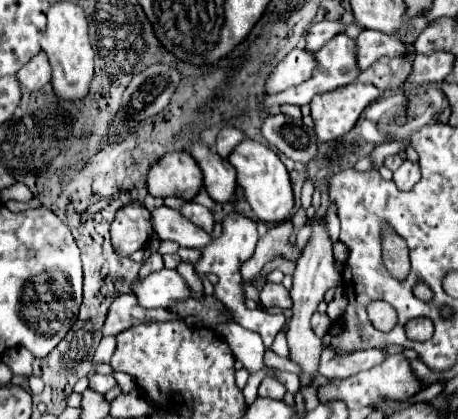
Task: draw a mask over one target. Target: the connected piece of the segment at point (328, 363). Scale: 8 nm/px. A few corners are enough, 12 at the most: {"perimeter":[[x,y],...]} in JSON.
{"perimeter":[[324,347],[320,375],[350,377],[380,365],[382,349],[338,355]]}

